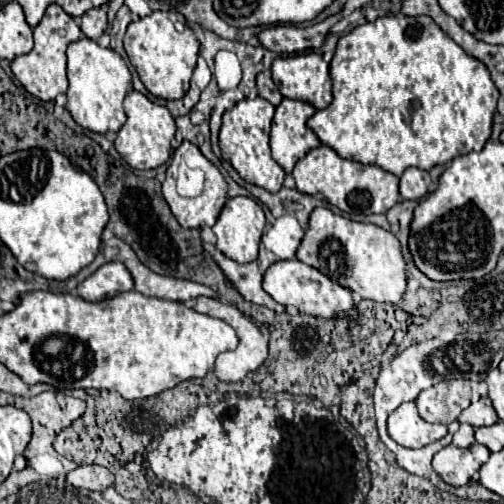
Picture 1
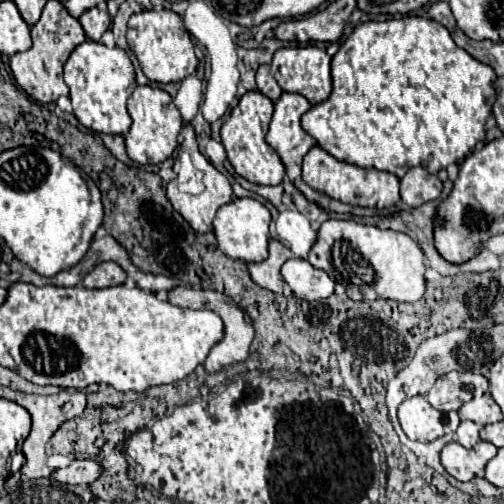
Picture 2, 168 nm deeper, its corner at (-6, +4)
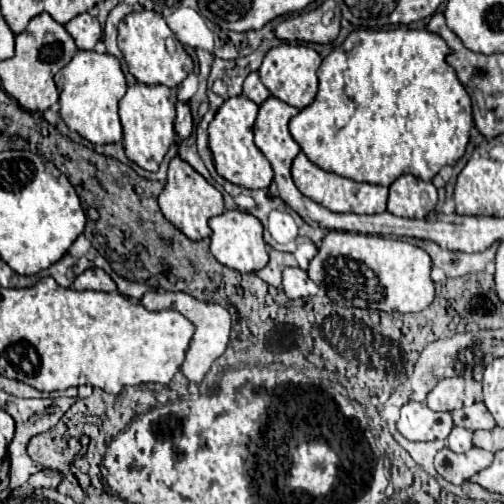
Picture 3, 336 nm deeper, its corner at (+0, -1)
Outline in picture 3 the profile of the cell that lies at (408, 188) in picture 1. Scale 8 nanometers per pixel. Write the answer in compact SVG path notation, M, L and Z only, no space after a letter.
M400 175L390 185L388 209L398 217L424 219L434 211L438 203L438 193L432 183L426 183L414 175Z

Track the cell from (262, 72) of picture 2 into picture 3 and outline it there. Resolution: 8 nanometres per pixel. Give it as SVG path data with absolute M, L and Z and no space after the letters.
M250 73L244 81L244 95L248 99L252 99L254 103L262 105L268 97L270 97L270 91L266 89L266 85L260 81L260 75L258 73Z

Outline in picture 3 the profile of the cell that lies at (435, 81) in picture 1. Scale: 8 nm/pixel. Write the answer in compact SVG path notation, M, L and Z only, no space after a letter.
M356 29L352 31L346 41L336 47L320 65L318 69L318 79L320 79L320 89L318 95L314 99L312 105L308 105L306 109L302 109L296 117L290 119L290 133L296 139L296 143L302 147L302 151L306 153L306 157L316 163L318 167L322 167L324 171L348 177L352 181L364 181L364 183L376 183L376 185L386 185L390 187L394 183L394 179L398 179L404 173L410 173L422 181L432 181L432 177L444 167L444 165L454 165L466 151L468 139L470 139L470 129L474 127L474 119L472 119L472 101L466 93L466 89L462 87L462 83L458 83L458 75L454 75L454 67L446 61L446 57L450 55L450 47L446 47L446 41L440 35L434 35L426 29L390 29L390 31L372 31L372 29Z

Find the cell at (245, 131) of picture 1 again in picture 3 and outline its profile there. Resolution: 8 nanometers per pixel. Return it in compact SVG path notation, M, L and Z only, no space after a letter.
M246 95L230 97L218 109L214 121L208 127L208 143L214 155L214 165L218 175L230 183L246 189L266 189L272 183L272 167L264 153L254 145L254 123L258 115L258 105Z

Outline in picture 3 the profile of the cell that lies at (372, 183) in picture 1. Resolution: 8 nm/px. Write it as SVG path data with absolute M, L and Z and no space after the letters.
M300 153L294 163L292 163L292 177L296 187L310 197L312 201L324 205L330 211L336 213L382 213L386 211L386 201L388 201L388 187L382 185L372 185L372 183L358 183L346 177L340 177L336 173L328 173L314 165L304 153Z

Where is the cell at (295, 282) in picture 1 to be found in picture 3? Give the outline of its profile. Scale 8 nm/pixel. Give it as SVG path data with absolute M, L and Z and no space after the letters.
M286 267L286 271L282 273L282 289L290 299L310 297L318 293L318 285L300 267Z

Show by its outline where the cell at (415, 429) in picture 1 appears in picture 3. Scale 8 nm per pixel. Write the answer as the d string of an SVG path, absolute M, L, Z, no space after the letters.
M408 401L400 409L400 419L396 423L398 431L412 442L436 441L447 446L447 438L454 425L450 425L450 413L436 413L426 407L426 403Z

